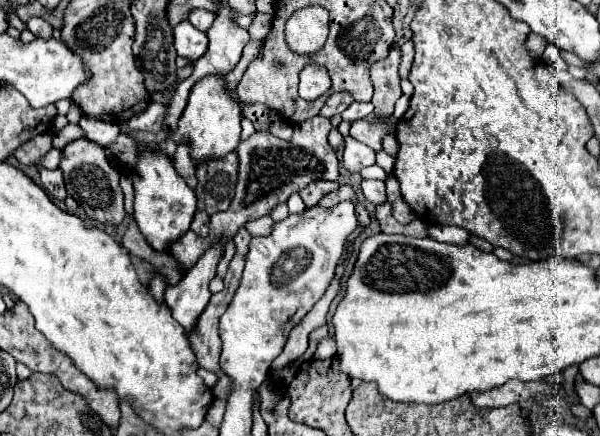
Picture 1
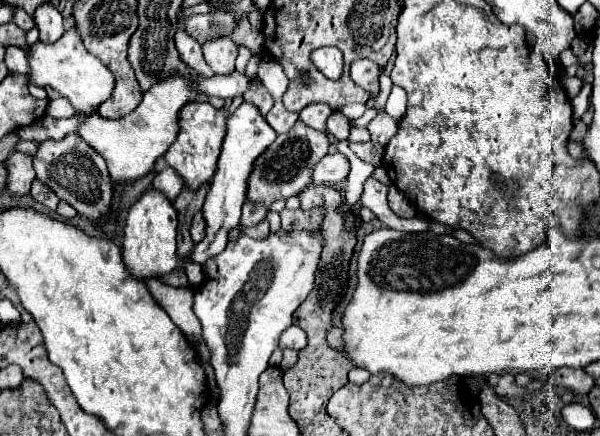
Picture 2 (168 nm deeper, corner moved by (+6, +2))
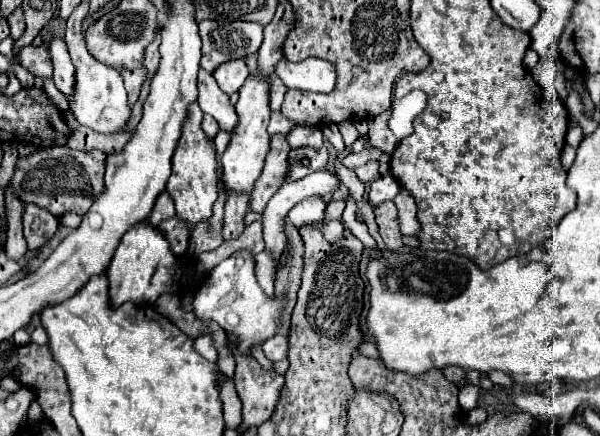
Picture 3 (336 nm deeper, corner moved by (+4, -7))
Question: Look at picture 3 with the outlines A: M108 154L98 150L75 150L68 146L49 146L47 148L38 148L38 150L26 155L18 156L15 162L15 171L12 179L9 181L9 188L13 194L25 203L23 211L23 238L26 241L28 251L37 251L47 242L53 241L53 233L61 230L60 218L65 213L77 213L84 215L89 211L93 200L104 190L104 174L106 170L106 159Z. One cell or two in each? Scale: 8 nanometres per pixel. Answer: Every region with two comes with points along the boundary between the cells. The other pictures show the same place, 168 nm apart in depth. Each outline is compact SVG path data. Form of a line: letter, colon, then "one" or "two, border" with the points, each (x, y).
A: two, border (26, 204), (37, 204), (59, 218)

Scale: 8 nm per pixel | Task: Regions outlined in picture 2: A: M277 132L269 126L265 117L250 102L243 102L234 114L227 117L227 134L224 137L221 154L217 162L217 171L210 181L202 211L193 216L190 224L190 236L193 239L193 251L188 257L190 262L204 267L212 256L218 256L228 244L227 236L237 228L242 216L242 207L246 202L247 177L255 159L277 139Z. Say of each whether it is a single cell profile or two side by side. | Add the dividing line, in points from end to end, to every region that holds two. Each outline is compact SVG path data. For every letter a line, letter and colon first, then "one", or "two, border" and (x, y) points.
A: two, border (202, 211), (205, 232), (202, 239), (194, 244)

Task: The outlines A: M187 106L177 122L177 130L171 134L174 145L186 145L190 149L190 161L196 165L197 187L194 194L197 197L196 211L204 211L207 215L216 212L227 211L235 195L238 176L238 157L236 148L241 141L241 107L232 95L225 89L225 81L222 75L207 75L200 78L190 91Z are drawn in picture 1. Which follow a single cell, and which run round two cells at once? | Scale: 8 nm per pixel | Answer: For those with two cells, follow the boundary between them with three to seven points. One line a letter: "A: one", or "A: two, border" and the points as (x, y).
A: two, border (235, 151), (230, 151), (218, 160), (206, 160), (196, 165)

